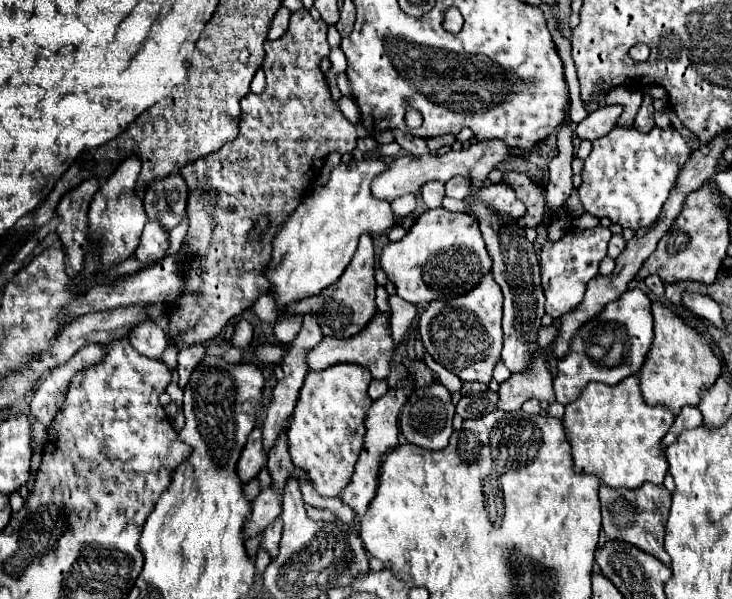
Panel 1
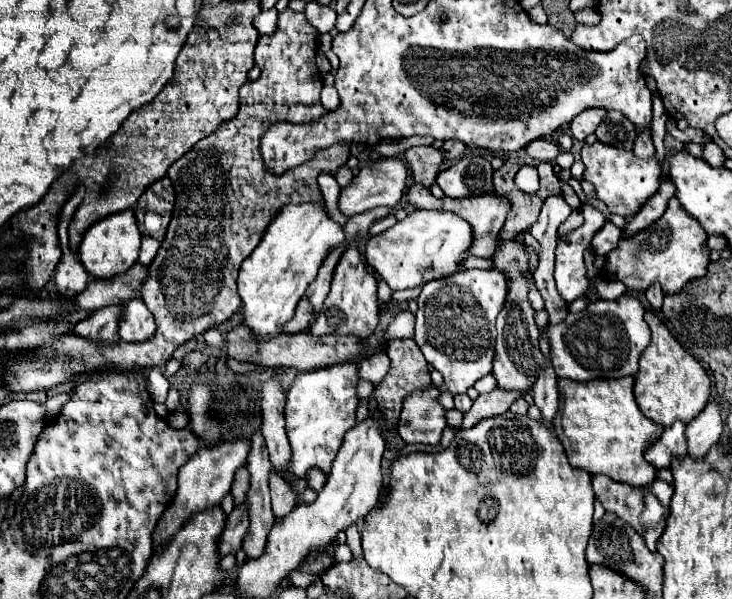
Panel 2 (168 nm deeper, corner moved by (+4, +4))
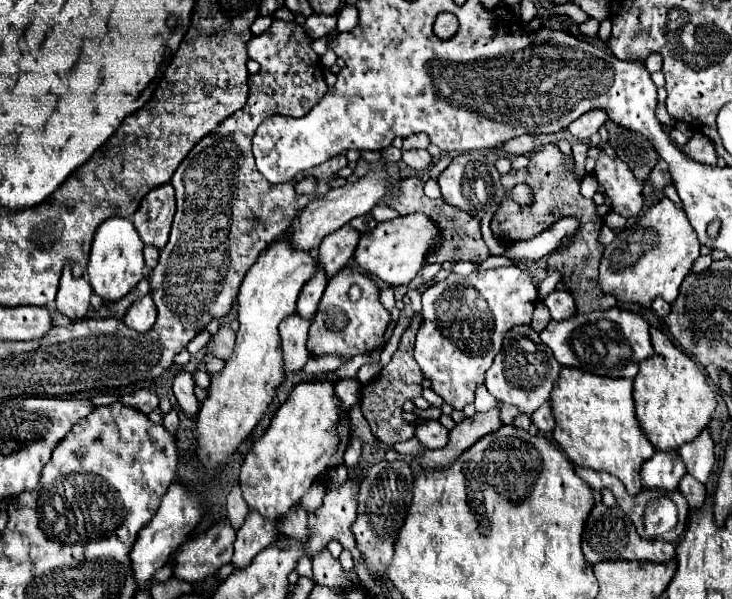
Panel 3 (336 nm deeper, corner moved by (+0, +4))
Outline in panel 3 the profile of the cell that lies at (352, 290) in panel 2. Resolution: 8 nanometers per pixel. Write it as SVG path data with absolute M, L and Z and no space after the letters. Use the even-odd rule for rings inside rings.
M343 268L329 280L327 290L319 302L319 308L311 322L307 350L311 356L333 354L333 356L341 356L343 360L349 362L357 354L381 350L387 344L385 332L387 332L389 324L391 324L391 314L379 302L379 286L369 276L365 276L357 270L351 270L351 268ZM353 284L359 284L363 290L363 296L359 302L349 300L347 292Z

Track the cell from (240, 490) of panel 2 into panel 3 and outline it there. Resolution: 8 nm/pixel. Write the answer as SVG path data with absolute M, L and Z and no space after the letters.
M239 484L231 488L229 496L227 496L227 516L229 516L229 522L235 530L239 530L247 518L247 514L251 512L251 508L247 506L247 502L243 500L241 496L241 488Z

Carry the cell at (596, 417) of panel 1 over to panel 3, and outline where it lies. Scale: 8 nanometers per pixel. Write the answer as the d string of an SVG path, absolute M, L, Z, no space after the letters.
M563 366L559 372L559 378L551 390L551 410L555 418L555 430L553 430L553 440L559 444L559 448L565 452L571 464L575 466L585 466L593 470L605 470L613 476L617 476L629 494L639 494L641 492L641 466L645 460L649 460L655 454L653 444L645 438L643 430L639 428L639 422L635 418L635 402L633 402L633 380L627 378L605 378L597 374L589 374L577 368L567 368Z

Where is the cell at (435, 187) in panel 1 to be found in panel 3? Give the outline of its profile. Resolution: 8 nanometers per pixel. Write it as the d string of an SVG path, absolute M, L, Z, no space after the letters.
M403 150L401 160L403 160L407 166L417 168L417 170L429 168L429 166L433 164L433 158L429 156L427 150Z

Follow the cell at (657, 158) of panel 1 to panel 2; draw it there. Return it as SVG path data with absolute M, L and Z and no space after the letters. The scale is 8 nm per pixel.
M595 142L595 144L585 144L581 150L581 160L585 164L583 180L591 182L595 186L595 198L605 202L611 214L619 214L625 218L635 216L645 202L657 194L659 190L659 178L663 174L663 162L657 156L651 158L637 158L633 152L609 146L605 142Z

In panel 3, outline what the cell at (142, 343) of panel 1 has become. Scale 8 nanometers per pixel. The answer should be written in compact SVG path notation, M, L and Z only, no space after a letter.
M143 296L143 298L137 298L133 306L129 306L123 322L137 332L147 332L155 324L155 318L157 318L157 308L153 304L153 298Z

